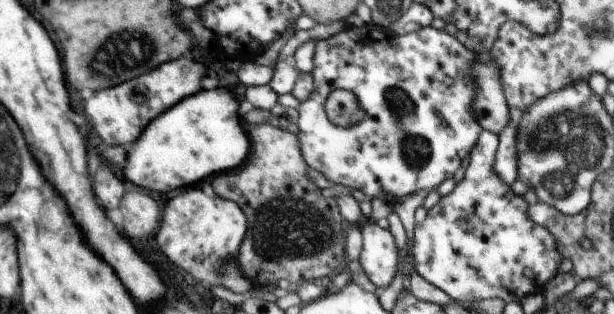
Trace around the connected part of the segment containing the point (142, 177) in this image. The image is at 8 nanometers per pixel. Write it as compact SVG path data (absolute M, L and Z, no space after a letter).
M219 87L213 90L200 90L197 94L184 98L173 108L168 108L159 118L149 122L149 126L137 138L137 142L129 148L127 164L123 170L125 180L149 192L169 192L179 190L183 186L191 186L215 172L240 167L246 162L251 150L251 140L240 107L240 102L232 92L225 87Z

